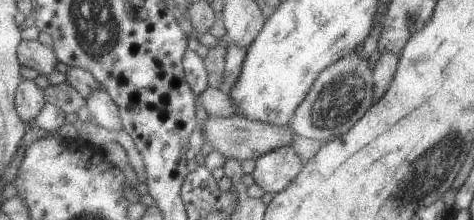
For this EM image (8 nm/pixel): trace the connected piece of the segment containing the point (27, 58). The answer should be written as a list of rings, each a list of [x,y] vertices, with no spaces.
[[[24,40],[19,47],[19,56],[23,67],[39,69],[46,75],[52,75],[60,62],[54,47],[39,40]]]

